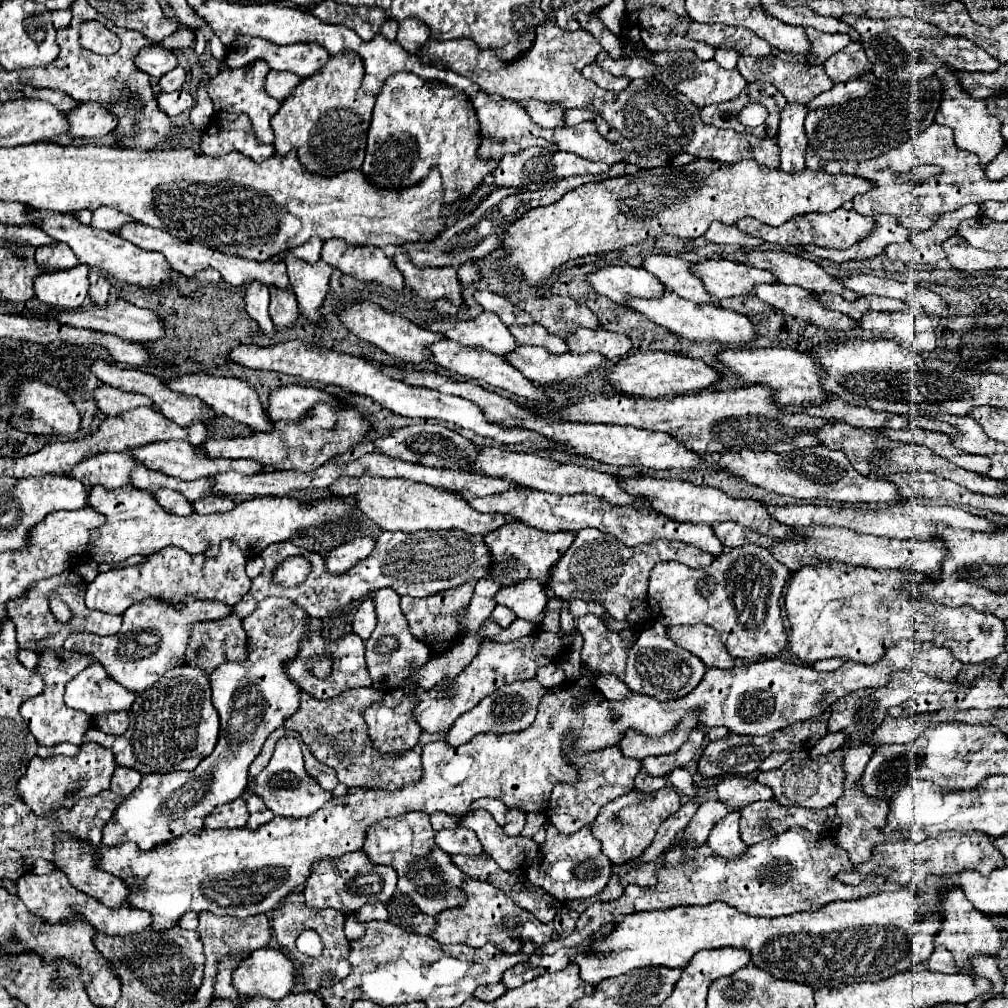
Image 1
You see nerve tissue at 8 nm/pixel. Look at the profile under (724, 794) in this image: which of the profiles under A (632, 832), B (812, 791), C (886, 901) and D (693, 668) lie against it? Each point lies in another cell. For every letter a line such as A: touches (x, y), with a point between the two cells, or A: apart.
A: apart
B: touches (766, 785)
C: apart
D: apart

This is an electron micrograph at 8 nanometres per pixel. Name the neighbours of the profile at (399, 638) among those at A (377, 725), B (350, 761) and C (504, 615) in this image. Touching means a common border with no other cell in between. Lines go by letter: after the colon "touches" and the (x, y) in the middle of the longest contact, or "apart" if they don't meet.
A: touches (401, 692)
B: touches (377, 688)
C: apart

